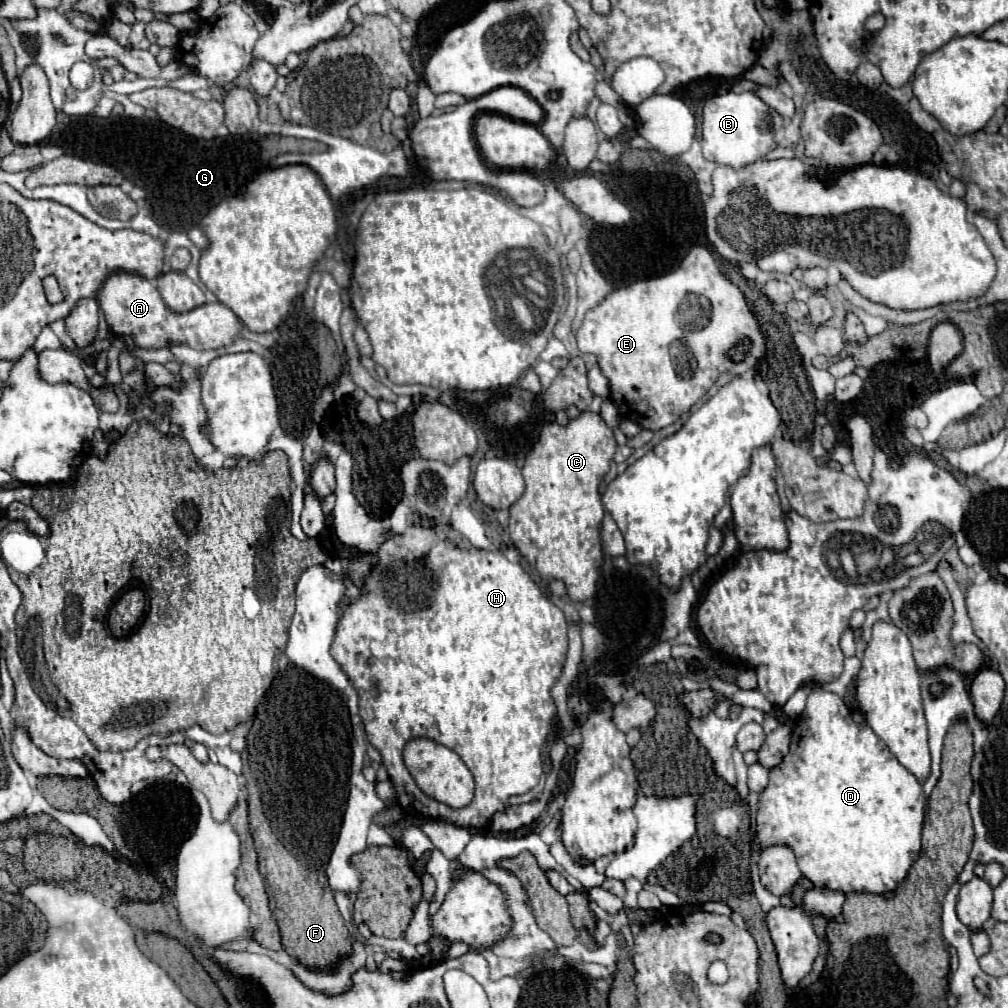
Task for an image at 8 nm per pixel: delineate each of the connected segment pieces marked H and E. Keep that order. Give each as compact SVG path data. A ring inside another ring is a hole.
M408 528L406 532L402 534L394 534L390 536L378 550L378 556L376 556L376 564L372 566L370 574L364 576L362 584L354 584L354 580L348 578L348 574L340 568L340 562L338 560L328 560L324 564L326 568L330 568L334 574L338 574L346 586L346 598L348 602L342 606L342 614L340 614L340 620L338 620L338 626L336 626L336 636L334 636L334 642L332 642L332 648L330 648L330 654L332 658L340 664L340 668L344 670L344 674L350 678L350 682L354 684L356 692L358 692L358 698L360 698L360 716L362 716L362 722L364 722L364 728L366 728L366 738L368 742L382 754L382 762L384 766L388 768L388 774L390 774L390 780L394 782L394 788L396 788L396 798L400 802L400 806L408 808L408 810L414 810L422 816L428 816L428 818L444 818L456 826L462 826L462 828L484 828L486 824L490 824L490 818L494 816L496 810L504 810L506 804L508 804L508 798L514 796L514 794L526 794L528 790L536 788L539 785L538 780L542 777L542 760L540 760L540 750L542 750L542 744L546 742L550 730L552 730L552 720L558 718L558 710L556 710L556 704L550 696L550 688L552 684L556 682L556 678L560 676L562 668L564 668L564 662L566 662L566 650L568 650L568 636L566 636L566 618L564 618L564 612L548 598L544 596L544 592L540 590L540 586L534 582L534 578L520 566L520 564L514 564L514 562L508 562L508 558L504 556L502 550L462 550L458 546L454 546L452 542L448 540L440 540L432 530L426 530L426 528ZM388 632L398 632L398 638L400 638L400 656L396 660L392 658L374 658L372 652L370 652L370 642L372 640L384 640ZM412 738L430 738L434 742L440 742L448 748L452 748L464 762L466 766L470 768L470 772L474 774L474 780L476 780L476 792L474 792L474 800L464 806L464 808L450 808L446 804L440 804L426 796L418 784L414 782L414 778L410 776L410 772L406 772L406 766L402 762L402 748L408 740Z
M694 246L676 270L664 276L636 280L608 294L586 314L580 330L576 332L576 342L580 352L596 354L602 374L610 382L610 400L616 404L620 414L652 432L658 432L688 414L688 410L706 394L722 372L744 374L752 370L766 350L764 336L760 334L758 322L742 292L722 276L710 250L704 246ZM742 338L750 340L750 350L740 362L736 362L728 352Z

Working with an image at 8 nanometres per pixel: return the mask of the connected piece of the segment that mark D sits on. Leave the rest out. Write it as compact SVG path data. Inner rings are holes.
M814 688L806 700L806 708L800 714L800 728L802 728L802 738L794 748L794 754L788 754L780 766L776 766L774 770L770 770L770 782L768 788L762 792L762 800L760 800L760 810L756 816L756 824L758 824L758 834L754 838L754 850L760 852L766 846L774 846L778 842L790 846L798 858L798 868L800 872L818 888L828 888L828 890L836 890L836 892L874 892L874 894L884 894L894 890L908 874L910 866L914 864L914 860L920 854L920 832L922 832L922 822L924 822L924 814L926 814L926 802L928 796L922 790L922 784L918 782L918 778L906 770L896 756L888 750L888 746L874 734L874 730L866 724L866 722L854 722L854 720L864 720L864 716L848 710L842 702L842 698L838 698L832 692L826 692L822 688Z

